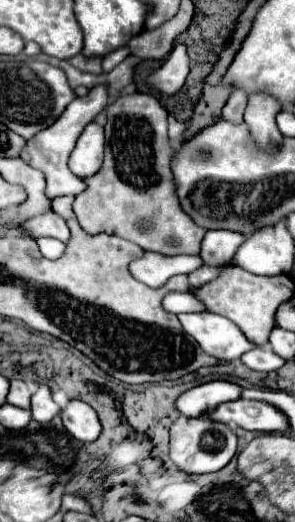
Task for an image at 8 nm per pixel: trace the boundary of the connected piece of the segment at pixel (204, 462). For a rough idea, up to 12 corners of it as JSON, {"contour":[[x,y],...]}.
{"contour":[[226,424],[174,426],[170,460],[186,474],[224,468],[236,454]]}

